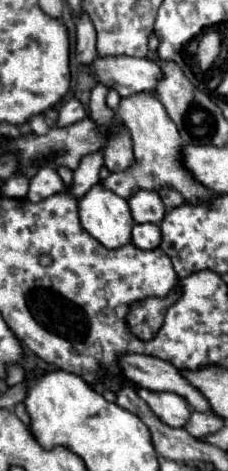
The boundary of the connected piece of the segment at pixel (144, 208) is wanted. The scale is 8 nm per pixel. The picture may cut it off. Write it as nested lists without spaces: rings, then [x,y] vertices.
[[[145,189],[135,191],[129,199],[129,207],[131,207],[135,223],[159,225],[165,217],[165,205],[163,205],[159,193],[155,193],[155,191],[145,191]]]

